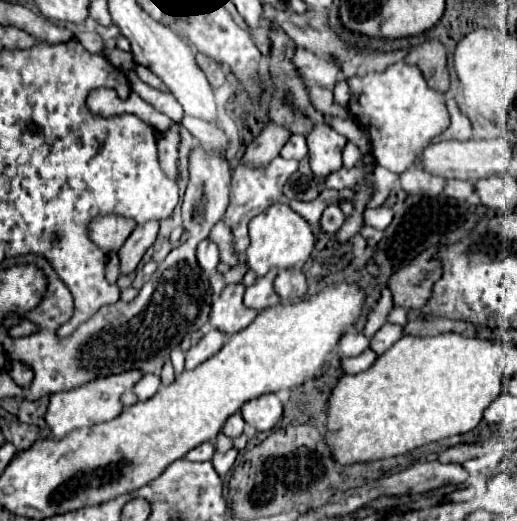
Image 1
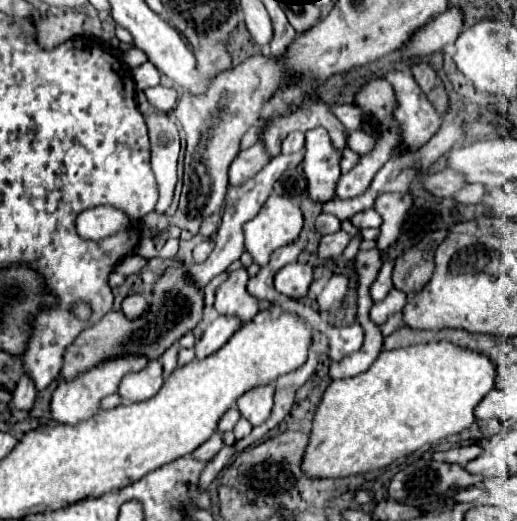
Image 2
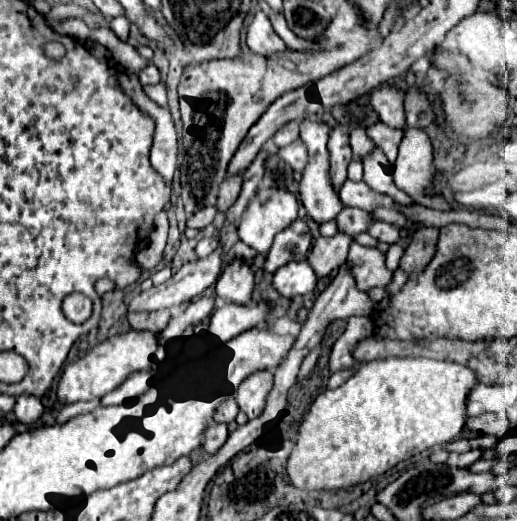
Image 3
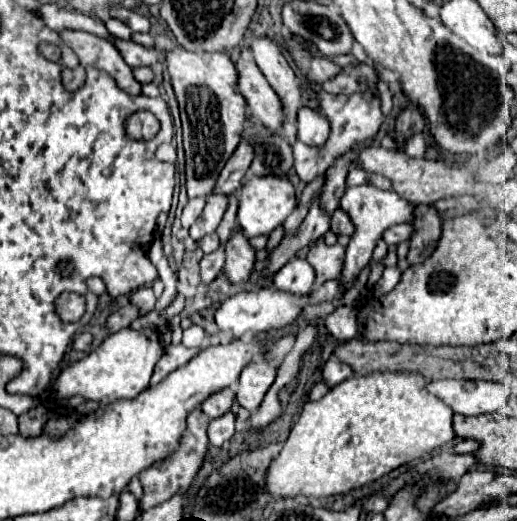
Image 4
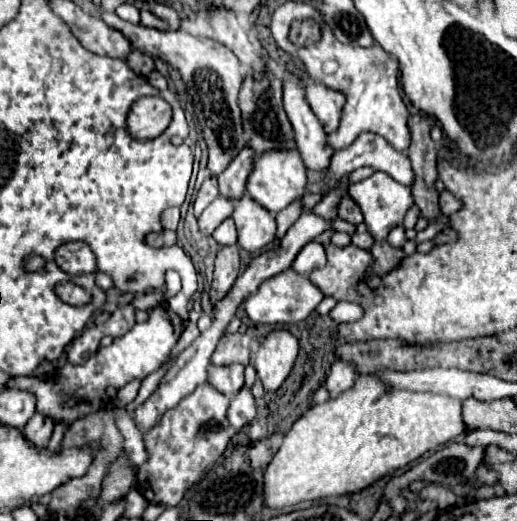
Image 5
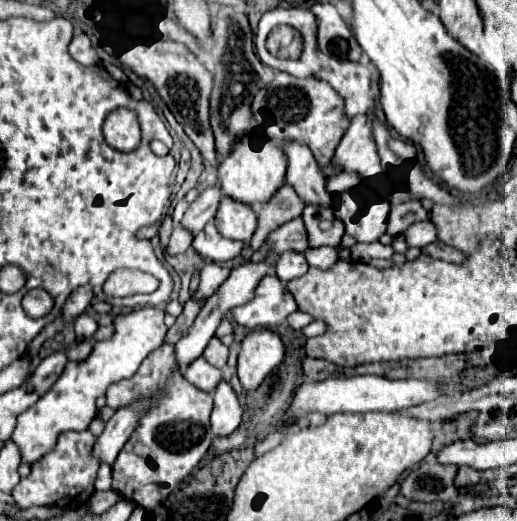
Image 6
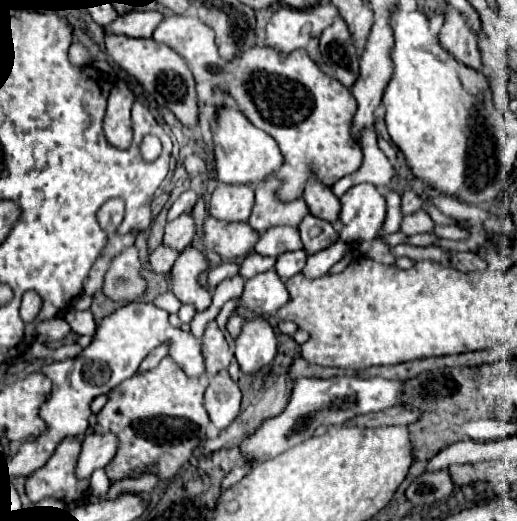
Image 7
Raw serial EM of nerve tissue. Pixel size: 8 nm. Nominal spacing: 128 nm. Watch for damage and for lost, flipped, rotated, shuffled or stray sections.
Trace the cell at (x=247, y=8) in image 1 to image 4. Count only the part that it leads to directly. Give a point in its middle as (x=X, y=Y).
(x=269, y=55)

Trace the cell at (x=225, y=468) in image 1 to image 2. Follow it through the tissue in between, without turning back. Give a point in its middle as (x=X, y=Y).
(x=287, y=385)

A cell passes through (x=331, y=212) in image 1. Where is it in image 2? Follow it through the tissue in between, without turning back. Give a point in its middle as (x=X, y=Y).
(x=327, y=224)

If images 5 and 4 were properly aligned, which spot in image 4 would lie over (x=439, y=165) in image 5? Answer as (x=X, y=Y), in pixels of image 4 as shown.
(x=423, y=178)

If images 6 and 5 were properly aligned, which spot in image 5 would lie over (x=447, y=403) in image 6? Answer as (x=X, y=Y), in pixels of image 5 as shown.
(x=464, y=390)

